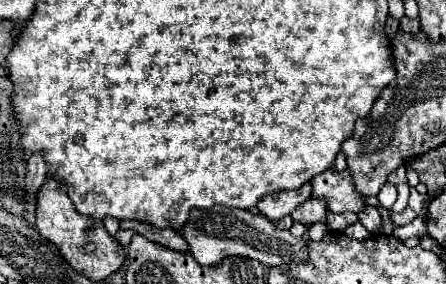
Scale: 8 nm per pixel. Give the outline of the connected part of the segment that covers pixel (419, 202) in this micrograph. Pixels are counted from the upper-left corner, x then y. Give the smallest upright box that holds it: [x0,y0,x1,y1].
[408,187,427,215]

